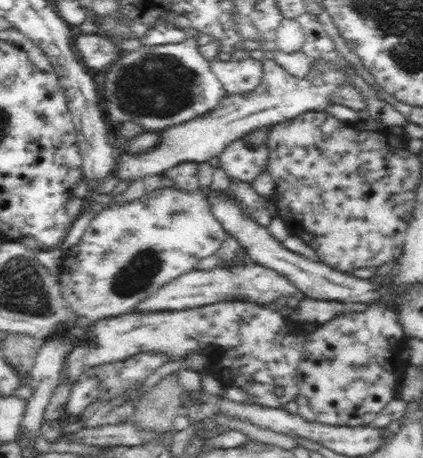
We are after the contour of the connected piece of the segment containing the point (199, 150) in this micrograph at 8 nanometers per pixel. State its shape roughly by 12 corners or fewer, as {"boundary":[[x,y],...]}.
{"boundary":[[263,59],[255,90],[167,128],[149,151],[123,153],[131,183],[307,111],[349,82],[315,60],[303,79]]}

